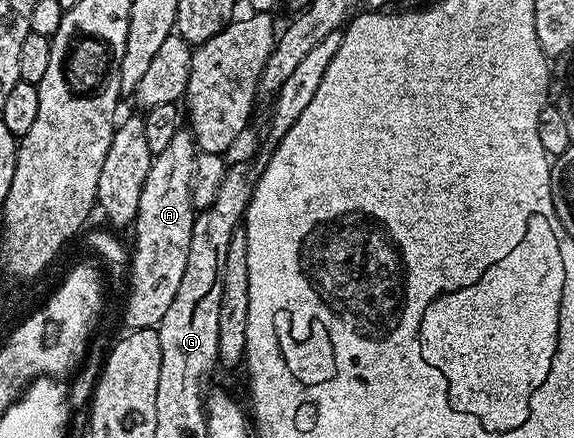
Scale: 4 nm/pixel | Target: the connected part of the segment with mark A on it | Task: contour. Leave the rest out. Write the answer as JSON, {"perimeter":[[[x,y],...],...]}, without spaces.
{"perimeter":[[[184,127],[172,138],[172,143],[168,143],[165,151],[160,151],[154,155],[154,162],[148,171],[148,179],[144,179],[144,191],[140,191],[140,207],[132,226],[134,247],[132,245],[132,252],[129,254],[129,292],[124,298],[124,304],[126,304],[125,328],[127,330],[155,328],[164,319],[164,311],[168,311],[168,306],[171,305],[172,299],[176,299],[176,291],[180,288],[180,279],[184,279],[184,267],[188,264],[188,247],[192,244],[192,227],[196,216],[194,208],[194,163],[198,160],[199,152],[198,146],[194,144],[194,134],[190,132],[189,128]]]}

